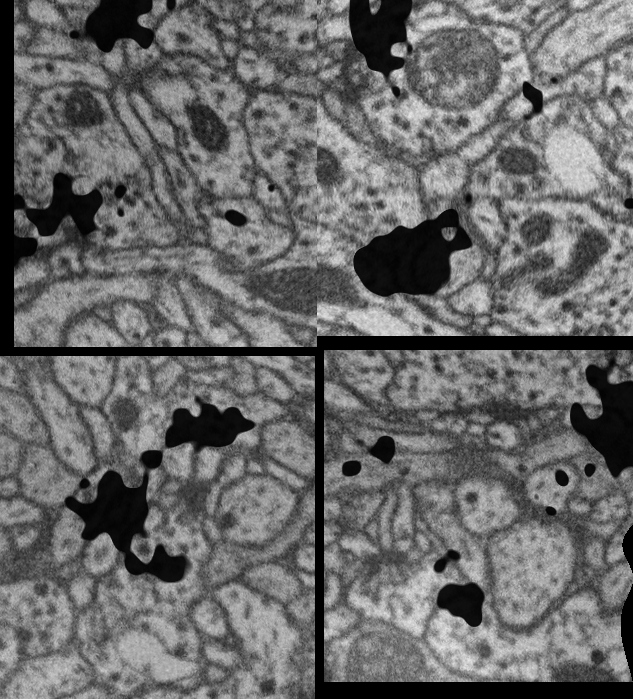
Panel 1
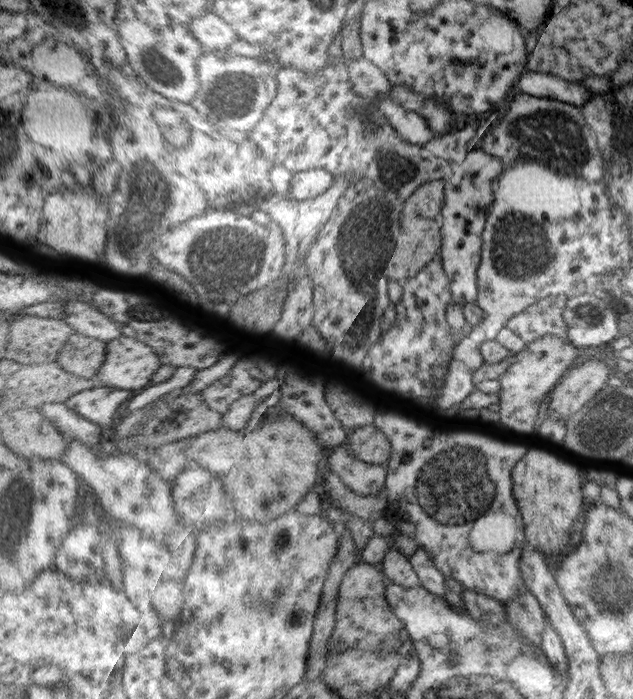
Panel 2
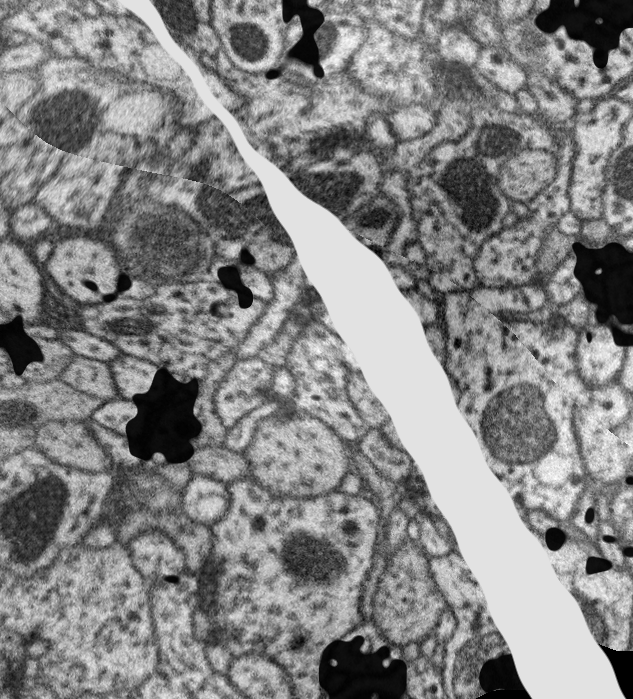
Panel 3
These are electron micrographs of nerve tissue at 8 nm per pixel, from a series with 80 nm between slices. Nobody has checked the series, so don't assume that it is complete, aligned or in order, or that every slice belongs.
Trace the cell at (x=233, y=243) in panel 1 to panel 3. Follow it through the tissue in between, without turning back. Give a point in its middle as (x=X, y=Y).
(x=410, y=123)

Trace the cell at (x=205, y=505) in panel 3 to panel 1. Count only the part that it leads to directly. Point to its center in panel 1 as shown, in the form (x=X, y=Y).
(x=209, y=617)

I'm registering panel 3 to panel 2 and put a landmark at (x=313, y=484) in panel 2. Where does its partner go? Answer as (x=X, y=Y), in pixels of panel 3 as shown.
(x=349, y=470)

